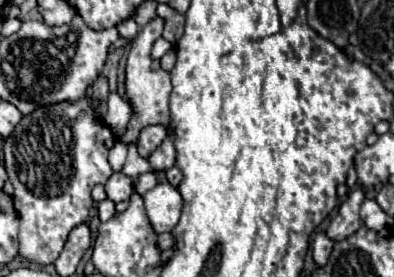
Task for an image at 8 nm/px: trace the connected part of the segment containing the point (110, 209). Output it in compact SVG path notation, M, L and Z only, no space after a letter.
M102 200L98 202L98 212L100 212L100 220L106 222L116 214L116 204L112 200Z

